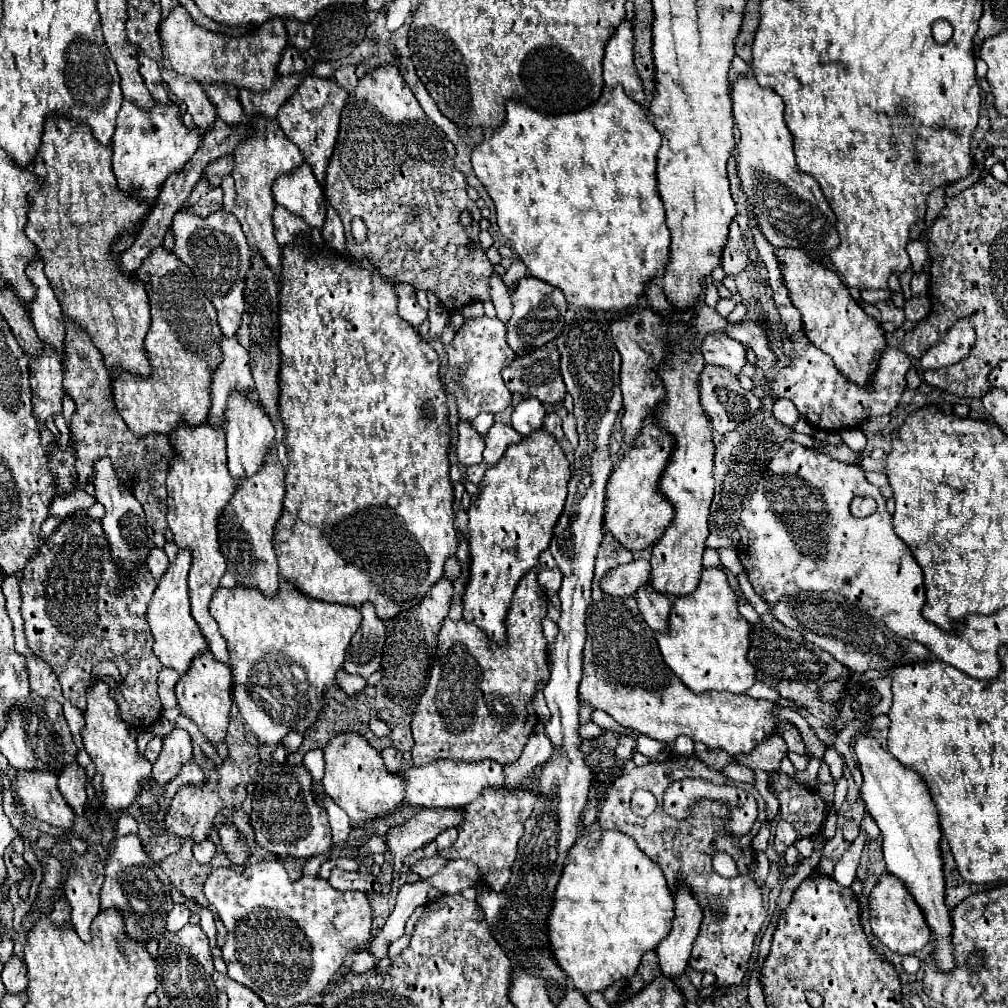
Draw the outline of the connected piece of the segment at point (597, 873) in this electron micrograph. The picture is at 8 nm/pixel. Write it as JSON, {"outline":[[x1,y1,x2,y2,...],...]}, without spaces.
{"outline":[[591,831,583,835,567,853,565,869,555,891,553,911,549,915,549,941,561,969,569,975,581,993,603,991,619,979,635,975,643,955,655,951,659,941,671,931,673,897,659,865,641,853,635,841,617,831]]}

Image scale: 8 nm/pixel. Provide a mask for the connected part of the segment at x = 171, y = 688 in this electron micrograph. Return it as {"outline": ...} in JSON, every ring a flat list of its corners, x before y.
{"outline":[[163,667,159,673,159,699,163,703,163,709,177,707,177,697,175,697,175,685,179,681,179,675,173,669]]}

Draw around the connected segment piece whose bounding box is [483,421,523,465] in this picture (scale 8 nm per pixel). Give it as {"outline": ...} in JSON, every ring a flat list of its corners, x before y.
{"outline":[[495,421,495,425,485,435,485,451,483,451,485,463,497,465,499,459,503,457,503,453,507,451,507,447,513,443,519,443,521,439,523,439,523,435,519,435,511,425]]}

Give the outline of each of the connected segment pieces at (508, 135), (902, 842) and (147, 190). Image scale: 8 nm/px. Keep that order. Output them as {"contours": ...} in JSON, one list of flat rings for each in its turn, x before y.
{"contours":[[[617,85,615,89,605,87,601,97,591,107,583,109,583,113,567,113,567,115,559,115,559,117,545,117,519,101,507,101,505,123,501,127,497,127,489,139,485,139,477,145,475,153,471,155,471,163,473,163,473,171,475,171,477,179,485,185,489,197,495,203,497,225,499,225,503,237,509,239,515,253,527,265,531,275,559,287,563,291,567,303,571,303,575,307,625,311,627,307,635,307,639,303,639,297,641,297,645,285,649,281,653,281,655,277,663,275,667,261,669,261,669,247,671,247,669,229,665,225,665,209,663,209,661,197,657,193,657,179,655,179,655,159,657,159,659,147,661,147,661,135,655,129,655,125,649,121,647,111,641,105,637,105,635,101,631,101,627,97,627,93,623,91,623,87]],[[857,735,855,753,859,759,859,769,863,773,861,799,865,801,865,811,877,821,883,833,883,855,887,871,899,877,919,907,923,909,927,923,935,935,935,961,943,971,955,969,951,953,951,917,945,907,945,885,943,885,943,861,941,861,941,829,937,809,931,803,927,785,923,779,899,763,891,753,883,751,881,745,871,739]],[[123,101,117,115,117,129,113,135,113,173,117,185,125,195,143,199,147,205,153,205,159,197,163,181,171,173,183,171,187,159,195,153,203,137,201,129,187,129,177,113,175,105,155,105,149,111,135,107,131,101]]]}

